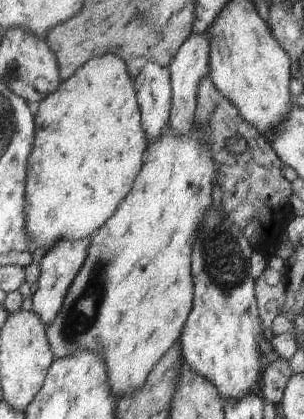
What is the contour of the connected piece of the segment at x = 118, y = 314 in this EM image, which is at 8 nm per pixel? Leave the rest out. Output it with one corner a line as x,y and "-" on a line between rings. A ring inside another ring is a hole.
193,123
192,132
188,136
183,137
172,136
170,130
166,127
162,135
155,142
149,144
143,167
135,178
131,191
118,205
115,213
106,221
105,225
99,230
94,231
83,267
81,267
79,273
77,273
69,286
59,313
57,313
53,321
46,327
46,338
48,339
54,361
71,357
79,350
87,350
102,357
106,365
108,384
115,398
120,398
125,394
132,394
145,385
148,375
155,367
155,364
174,346
175,342
179,341
183,326
192,308
194,287
190,255
194,237
198,232
196,228
197,224
212,203
211,193
215,186
214,177
216,174
216,167
212,160
212,150
198,143
198,137
201,134
202,132
198,131
196,123

